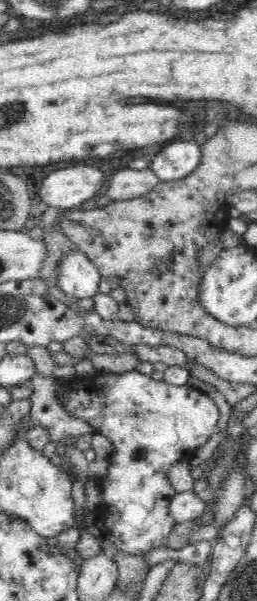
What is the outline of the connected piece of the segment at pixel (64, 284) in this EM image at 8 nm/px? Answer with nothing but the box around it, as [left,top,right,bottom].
[58,250,101,299]

